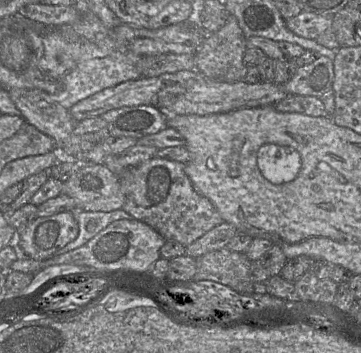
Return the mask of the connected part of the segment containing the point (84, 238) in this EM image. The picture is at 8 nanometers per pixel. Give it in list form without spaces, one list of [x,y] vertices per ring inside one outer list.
[[[74,209],[71,212],[74,214],[79,226],[78,236],[74,241],[56,251],[53,256],[59,256],[83,246],[89,240],[94,238],[100,231],[105,229],[110,223],[116,220],[134,219],[129,213],[122,209],[108,212]]]

